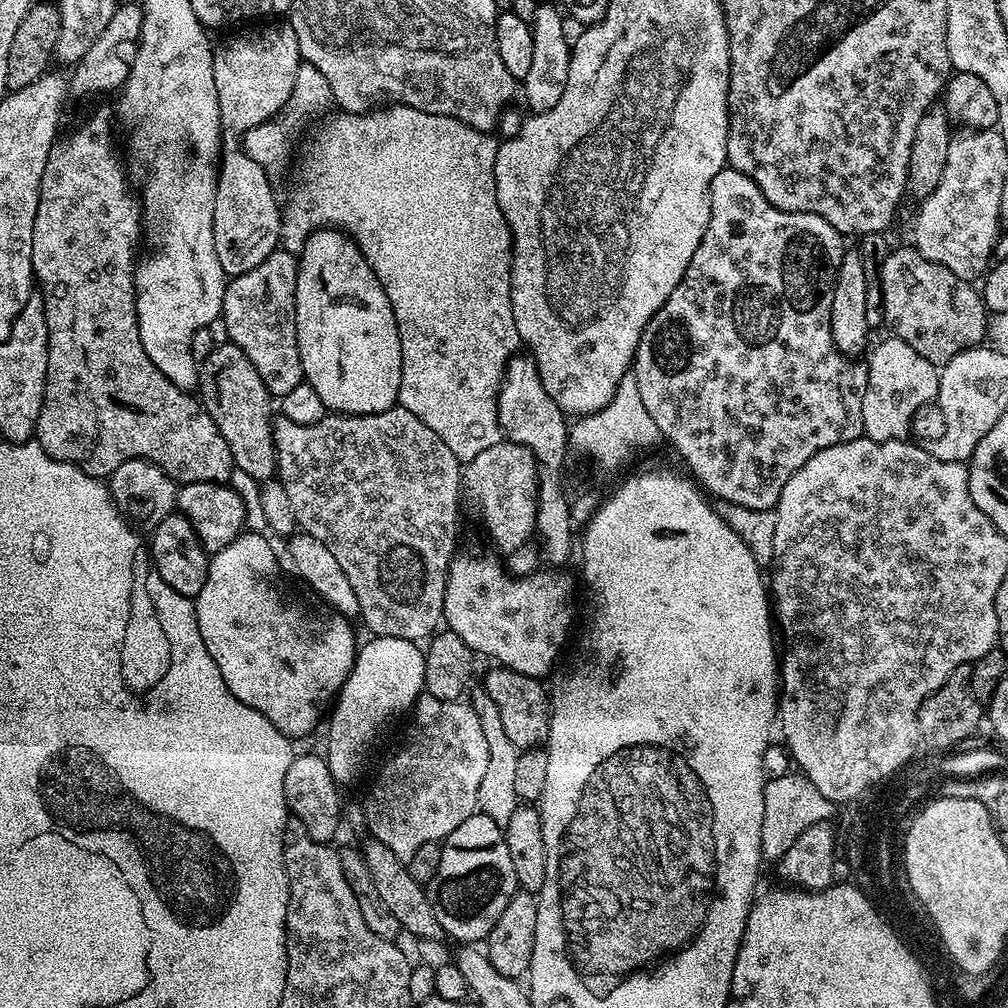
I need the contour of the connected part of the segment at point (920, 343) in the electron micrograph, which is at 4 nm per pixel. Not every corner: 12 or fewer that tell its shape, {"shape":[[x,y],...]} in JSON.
{"shape":[[915,246],[880,268],[883,319],[943,366],[983,345],[981,293]]}

